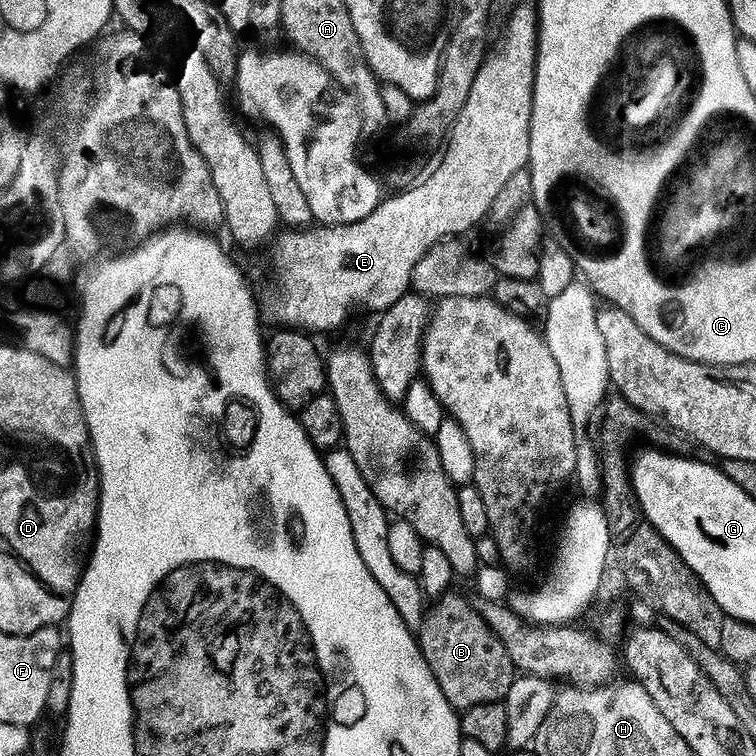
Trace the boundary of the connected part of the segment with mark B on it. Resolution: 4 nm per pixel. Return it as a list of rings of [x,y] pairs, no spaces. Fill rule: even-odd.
[[[443,595],[427,609],[424,623],[418,629],[420,653],[453,708],[463,710],[503,701],[514,679],[510,654],[487,619],[472,609],[466,597],[450,595]]]

